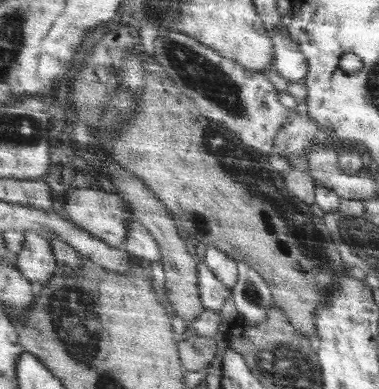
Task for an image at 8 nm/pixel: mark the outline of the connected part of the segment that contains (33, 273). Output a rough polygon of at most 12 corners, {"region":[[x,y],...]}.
{"region":[[26,232],[19,271],[48,284],[59,267],[52,239]]}

